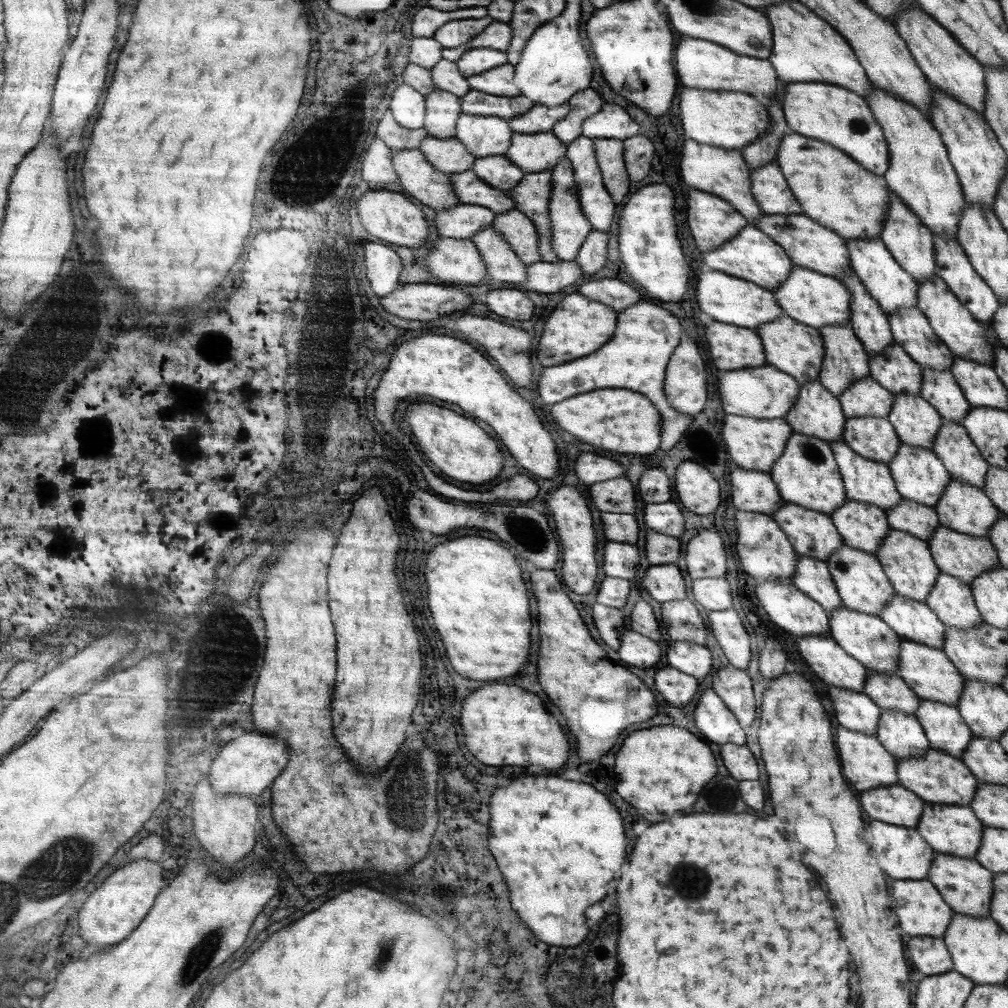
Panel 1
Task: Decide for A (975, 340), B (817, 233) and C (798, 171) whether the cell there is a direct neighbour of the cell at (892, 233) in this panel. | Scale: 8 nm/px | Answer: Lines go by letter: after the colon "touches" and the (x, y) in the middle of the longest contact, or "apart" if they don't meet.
A: touches (927, 279)
B: apart
C: touches (886, 216)

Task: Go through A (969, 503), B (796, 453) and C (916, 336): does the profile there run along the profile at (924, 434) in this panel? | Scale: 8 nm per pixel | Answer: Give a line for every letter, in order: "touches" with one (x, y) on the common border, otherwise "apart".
A: apart
B: apart
C: apart

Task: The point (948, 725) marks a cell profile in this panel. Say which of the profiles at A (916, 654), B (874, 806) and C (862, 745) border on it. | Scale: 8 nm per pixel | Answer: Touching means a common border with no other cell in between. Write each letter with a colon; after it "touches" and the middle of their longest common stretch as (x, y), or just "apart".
A: touches (939, 702)
B: apart
C: apart

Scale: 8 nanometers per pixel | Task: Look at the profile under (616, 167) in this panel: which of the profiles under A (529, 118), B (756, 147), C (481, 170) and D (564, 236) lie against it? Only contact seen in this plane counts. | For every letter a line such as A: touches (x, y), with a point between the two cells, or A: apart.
A: apart
B: apart
C: apart
D: apart

